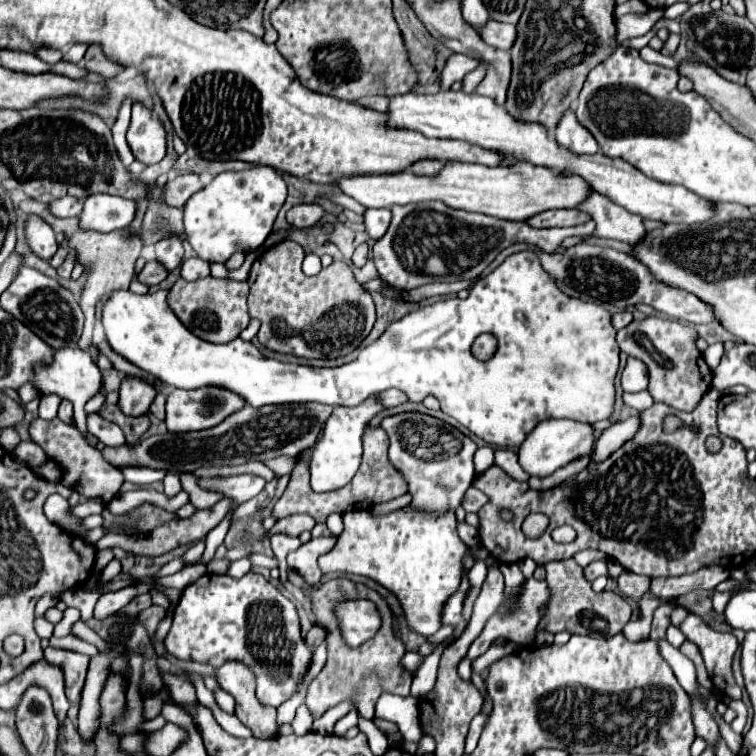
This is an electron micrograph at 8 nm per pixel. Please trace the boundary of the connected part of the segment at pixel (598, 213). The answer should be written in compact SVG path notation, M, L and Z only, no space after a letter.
M593 191L591 197L585 203L581 203L581 207L577 207L577 209L589 211L593 221L597 223L595 237L617 239L617 241L623 241L623 243L629 243L631 247L635 247L647 235L647 229L639 215L633 215L633 213L625 211L623 207L617 207L615 203L611 203L597 191Z

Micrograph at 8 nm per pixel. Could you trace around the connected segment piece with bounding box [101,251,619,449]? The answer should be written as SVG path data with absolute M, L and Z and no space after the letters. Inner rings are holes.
M531 251L509 255L493 273L477 281L467 299L451 297L405 315L391 323L375 343L367 345L360 352L359 359L329 369L267 359L253 343L243 341L241 337L223 345L201 341L173 315L167 305L167 293L167 289L147 295L117 291L105 303L101 321L109 345L119 355L125 355L125 359L143 371L177 389L221 387L243 397L251 407L281 403L329 403L355 407L369 395L381 393L389 387L401 389L411 401L423 401L425 395L433 393L441 403L441 411L455 417L473 435L489 445L515 449L541 421L569 417L595 423L613 415L619 347L615 343L617 331L611 325L611 313L595 303L563 295L553 279L545 275L537 255ZM481 333L489 333L497 339L497 351L489 361L479 361L471 351Z

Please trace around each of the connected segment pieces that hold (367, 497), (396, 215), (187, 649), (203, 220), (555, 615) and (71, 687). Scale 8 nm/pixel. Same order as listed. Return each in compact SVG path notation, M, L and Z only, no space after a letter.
M365 427L365 455L363 455L363 463L357 471L357 475L339 491L331 491L331 493L315 493L309 485L309 459L301 459L293 473L291 473L291 481L285 489L285 493L279 497L279 501L273 505L273 519L281 519L293 513L309 513L317 523L325 523L327 515L331 513L339 513L343 515L348 511L357 509L369 509L373 507L375 501L391 501L399 495L407 493L407 487L401 479L401 475L397 475L397 469L389 463L387 459L387 447L389 447L389 439L385 435L385 431L381 427Z
M423 201L423 203L411 203L411 205L393 205L393 219L387 229L387 233L377 239L373 245L373 261L379 271L379 277L391 283L393 287L399 289L417 289L427 283L435 281L463 281L463 279L473 279L477 277L495 257L501 249L513 245L513 243L533 243L541 247L543 251L557 251L567 237L589 237L595 231L595 223L583 223L575 227L561 227L561 229L537 229L531 227L529 223L517 223L517 221L507 221L507 219L497 219L491 215L481 215L481 213L471 213L471 211L461 211L461 209L451 209L449 205L441 201Z
M253 571L241 579L207 573L191 583L175 607L165 649L181 661L207 663L214 668L225 660L245 661L257 677L257 699L271 707L279 707L293 695L311 661L311 651L301 639L295 605Z
M255 165L243 171L223 171L185 205L187 241L201 259L211 263L225 263L235 251L257 251L273 231L273 221L285 197L287 183L283 173L273 167Z
M573 559L563 561L551 561L545 565L547 569L547 583L553 591L547 607L547 615L541 621L541 627L545 627L551 633L569 631L577 635L589 635L589 637L609 637L619 633L631 619L631 605L613 591L601 591L595 593L591 589L591 583L585 581L583 569Z
M47 647L43 651L43 657L51 665L57 665L57 667L63 669L67 699L69 701L79 701L79 693L83 689L87 667L89 667L89 657L81 655L81 653L65 651L65 649L55 649L55 647Z

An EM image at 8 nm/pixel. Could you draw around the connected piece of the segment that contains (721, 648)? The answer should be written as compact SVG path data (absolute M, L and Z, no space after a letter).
M687 615L681 631L699 647L715 691L729 699L741 699L741 687L735 683L731 669L733 655L739 649L739 641L735 639L735 635L715 631L697 615Z

